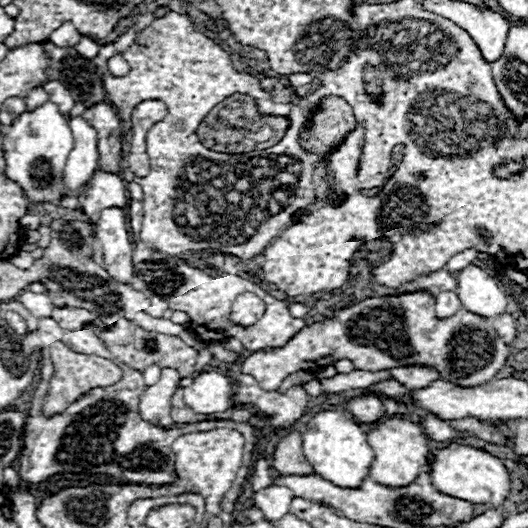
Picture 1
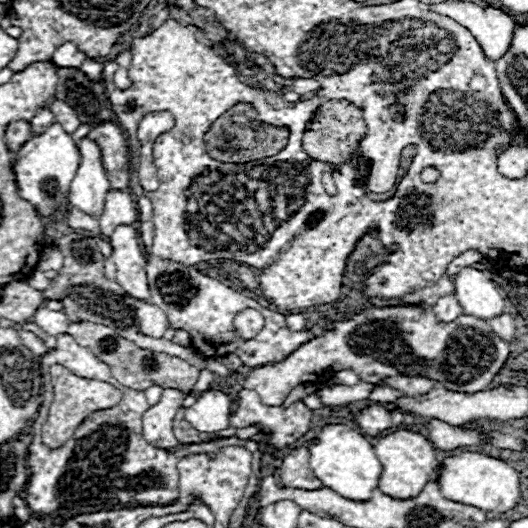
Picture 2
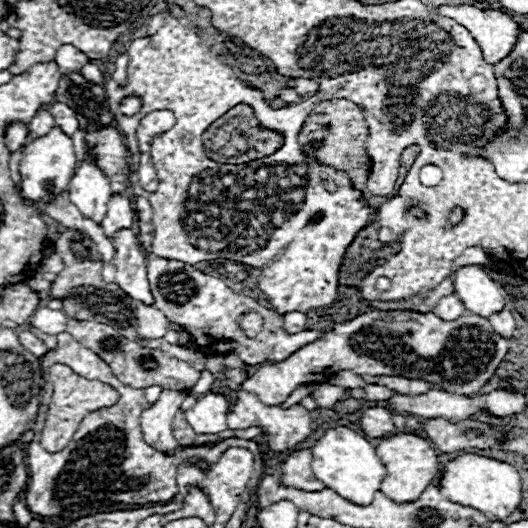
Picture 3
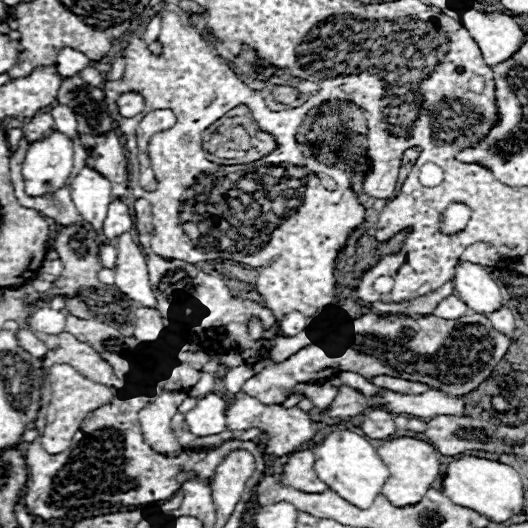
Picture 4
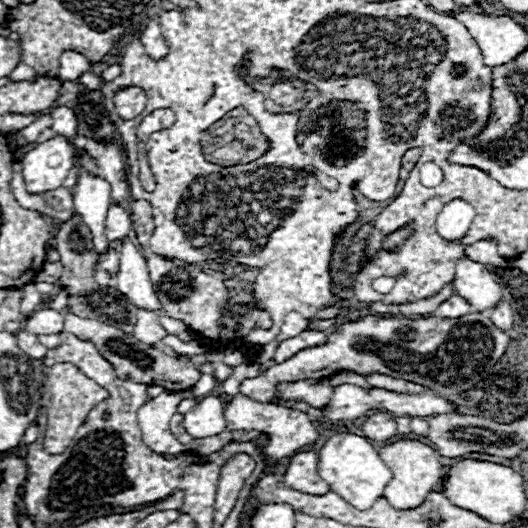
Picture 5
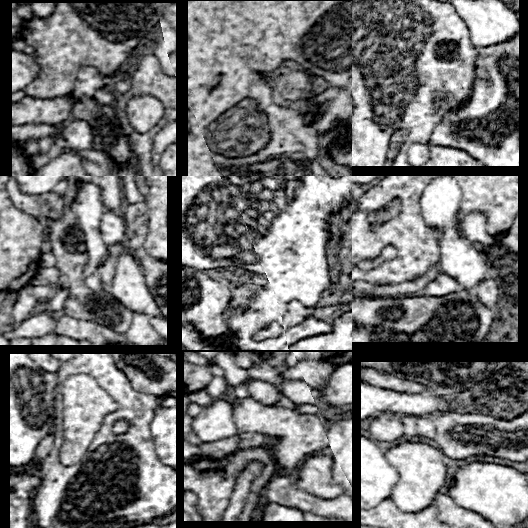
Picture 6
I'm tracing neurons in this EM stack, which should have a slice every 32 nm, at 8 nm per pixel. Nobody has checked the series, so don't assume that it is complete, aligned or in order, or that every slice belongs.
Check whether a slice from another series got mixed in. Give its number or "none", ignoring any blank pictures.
none

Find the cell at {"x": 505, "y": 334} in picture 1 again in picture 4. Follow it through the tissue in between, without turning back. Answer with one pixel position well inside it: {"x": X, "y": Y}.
{"x": 502, "y": 320}

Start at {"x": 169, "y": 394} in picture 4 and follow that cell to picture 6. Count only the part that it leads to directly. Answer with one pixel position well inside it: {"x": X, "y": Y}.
{"x": 167, "y": 425}

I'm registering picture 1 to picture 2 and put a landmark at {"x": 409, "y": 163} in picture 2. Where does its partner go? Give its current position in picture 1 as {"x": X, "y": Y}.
{"x": 400, "y": 163}

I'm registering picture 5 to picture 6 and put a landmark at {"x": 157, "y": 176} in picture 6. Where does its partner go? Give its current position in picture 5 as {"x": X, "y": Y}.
{"x": 163, "y": 173}

